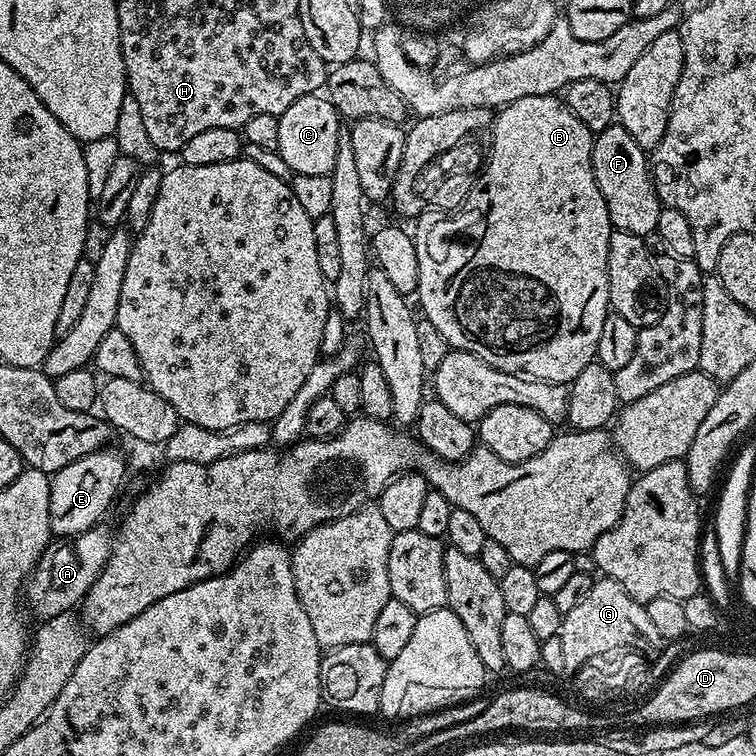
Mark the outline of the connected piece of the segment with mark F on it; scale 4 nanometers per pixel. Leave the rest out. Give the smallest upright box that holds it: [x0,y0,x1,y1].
[592,122,661,238]

